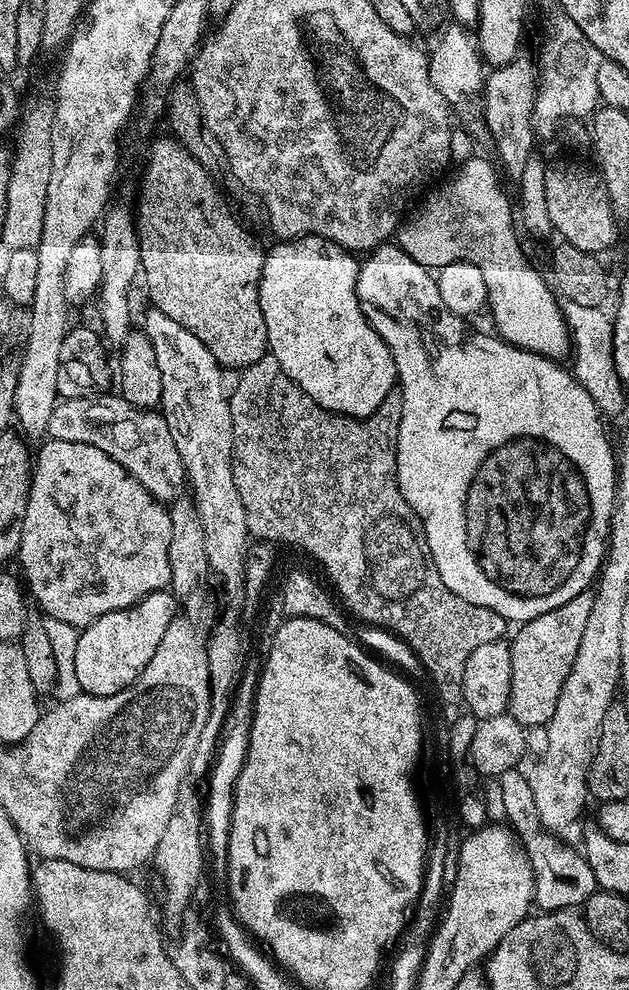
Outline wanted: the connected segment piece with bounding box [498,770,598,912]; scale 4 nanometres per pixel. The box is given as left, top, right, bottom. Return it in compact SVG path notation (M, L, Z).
M520 770L504 772L499 776L498 784L500 804L504 807L503 819L515 832L532 867L536 887L535 907L540 912L579 909L586 902L586 898L590 898L590 894L598 890L594 870L590 870L590 862L586 862L583 851L579 847L571 848L570 845L556 840L560 838L542 826L542 818L538 818L538 806L534 803L534 790L530 790L530 782L525 773L520 773Z

